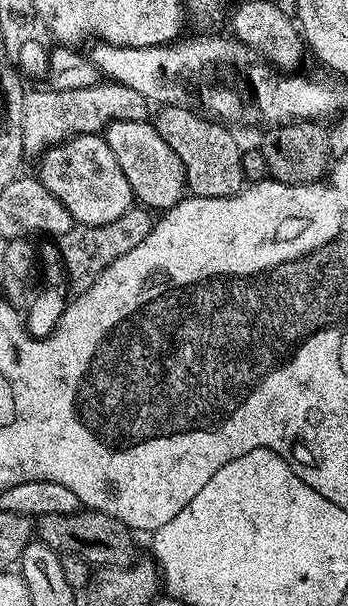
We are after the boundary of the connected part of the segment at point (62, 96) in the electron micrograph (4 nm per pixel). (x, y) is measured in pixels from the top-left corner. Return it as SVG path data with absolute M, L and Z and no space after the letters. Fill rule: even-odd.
M113 80L77 90L61 91L50 87L35 89L26 94L23 114L23 152L42 155L53 145L60 144L79 133L102 134L114 121L148 120L149 102L133 87L118 85Z

